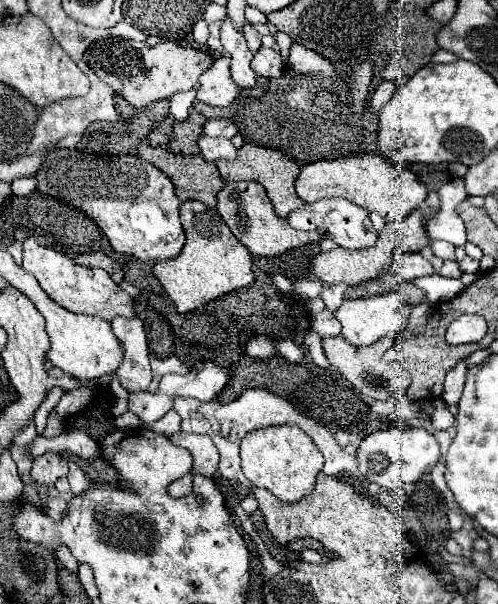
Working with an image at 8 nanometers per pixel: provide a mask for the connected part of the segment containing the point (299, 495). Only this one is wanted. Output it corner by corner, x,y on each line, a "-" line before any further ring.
274,425
256,429
244,437
240,445
242,471
256,485
268,489
284,503
294,503
312,493
316,475
322,471
322,453
314,447
312,439
294,425

